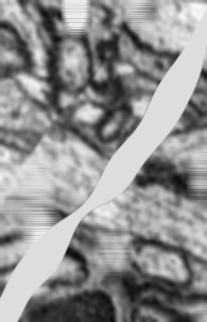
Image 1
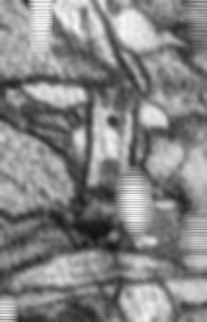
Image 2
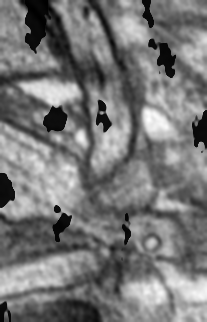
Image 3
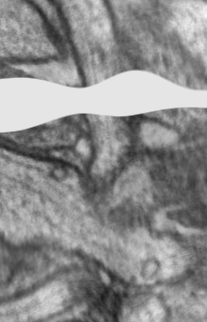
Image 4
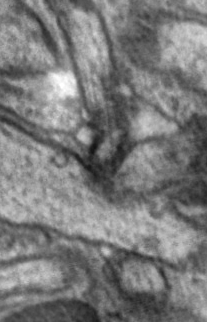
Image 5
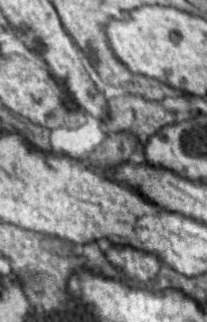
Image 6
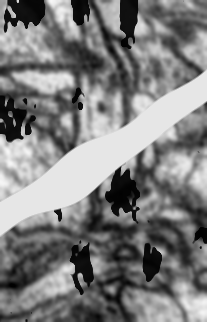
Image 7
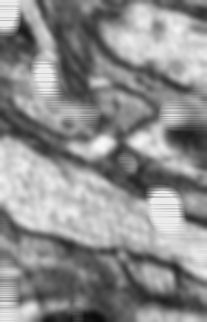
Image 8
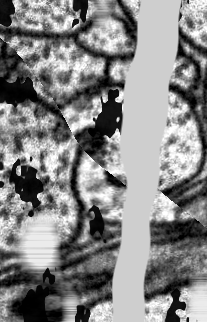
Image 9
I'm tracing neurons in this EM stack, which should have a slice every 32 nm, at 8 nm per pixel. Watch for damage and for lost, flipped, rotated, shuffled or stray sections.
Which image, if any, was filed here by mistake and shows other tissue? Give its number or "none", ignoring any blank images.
9

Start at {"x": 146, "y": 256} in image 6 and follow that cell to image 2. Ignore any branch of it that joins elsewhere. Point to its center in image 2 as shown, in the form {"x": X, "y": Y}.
{"x": 147, "y": 307}

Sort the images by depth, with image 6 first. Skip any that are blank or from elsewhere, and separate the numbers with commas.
6, 8, 1, 5, 4, 3, 7, 2

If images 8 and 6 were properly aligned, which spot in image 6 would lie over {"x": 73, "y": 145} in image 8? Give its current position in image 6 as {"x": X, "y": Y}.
{"x": 56, "y": 137}

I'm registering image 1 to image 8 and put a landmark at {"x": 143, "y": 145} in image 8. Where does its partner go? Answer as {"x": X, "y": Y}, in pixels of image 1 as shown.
{"x": 188, "y": 147}

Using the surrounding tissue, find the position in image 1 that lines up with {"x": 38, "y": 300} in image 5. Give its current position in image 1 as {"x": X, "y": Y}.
{"x": 66, "y": 293}

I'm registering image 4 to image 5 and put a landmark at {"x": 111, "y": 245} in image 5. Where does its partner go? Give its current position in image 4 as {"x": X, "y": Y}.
{"x": 110, "y": 271}

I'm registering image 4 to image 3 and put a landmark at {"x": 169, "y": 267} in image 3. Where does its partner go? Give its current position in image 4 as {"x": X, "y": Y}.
{"x": 168, "y": 288}

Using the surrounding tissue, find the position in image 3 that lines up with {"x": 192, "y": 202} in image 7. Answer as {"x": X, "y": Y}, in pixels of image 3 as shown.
{"x": 185, "y": 193}

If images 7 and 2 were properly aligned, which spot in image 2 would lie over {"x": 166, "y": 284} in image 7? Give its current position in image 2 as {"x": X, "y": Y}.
{"x": 156, "y": 271}

